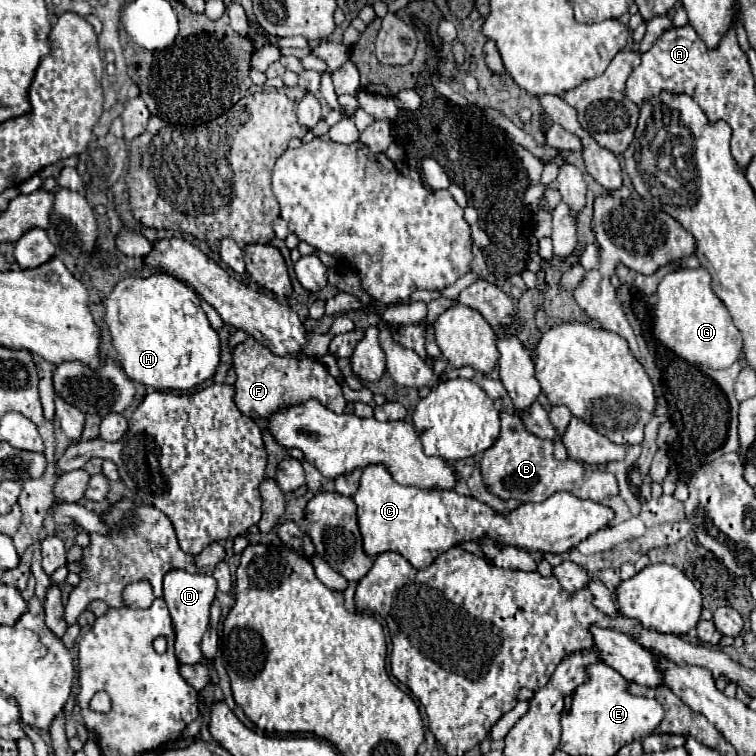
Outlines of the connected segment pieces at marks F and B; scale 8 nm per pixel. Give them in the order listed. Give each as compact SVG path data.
M249 337L245 343L235 347L233 369L237 375L235 405L247 416L253 415L253 417L265 419L279 407L297 405L307 399L317 399L321 405L325 405L333 413L343 413L347 405L341 385L337 383L335 377L329 375L329 371L319 359L307 357L303 361L297 361L291 357L277 357L269 349L265 349L261 343L257 343L253 337Z
M501 409L501 435L497 443L483 453L483 459L479 463L483 483L487 485L489 493L503 497L503 501L517 499L519 503L531 501L539 503L551 497L557 491L569 491L579 499L589 499L601 503L609 495L617 495L617 479L611 473L601 471L589 471L577 461L557 461L553 457L553 441L541 439L529 433L521 419L515 413L509 413Z

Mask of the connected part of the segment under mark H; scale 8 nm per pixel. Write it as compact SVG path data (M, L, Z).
M153 273L149 277L125 277L115 285L103 303L105 325L113 337L113 347L117 349L119 363L129 379L157 391L189 391L215 373L221 347L219 335L209 325L209 319L203 313L195 291L183 281L167 273Z

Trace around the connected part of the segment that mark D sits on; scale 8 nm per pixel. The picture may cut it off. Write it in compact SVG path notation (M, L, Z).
M175 569L175 571L169 571L165 575L163 597L165 597L165 603L169 607L175 635L177 635L175 655L177 655L179 663L185 663L185 665L201 663L201 659L203 659L201 639L209 627L209 607L215 599L215 591L217 591L217 581L211 575L191 575L183 569Z

